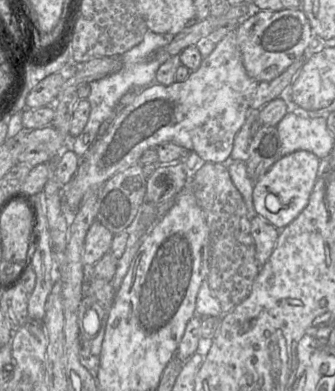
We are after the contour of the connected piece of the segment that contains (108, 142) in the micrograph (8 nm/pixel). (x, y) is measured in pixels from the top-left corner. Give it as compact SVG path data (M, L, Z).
M237 26L228 27L226 34L216 44L211 54L203 58L199 68L191 71L183 82L164 86L154 82L143 88L134 100L125 106L101 137L97 137L90 149L80 158L73 178L62 187L63 203L75 213L84 195L90 189L99 189L114 174L139 162L141 155L149 148L173 142L195 152L205 163L228 163L236 134L250 112L250 103L258 86L256 80L246 73L242 54L237 41Z

